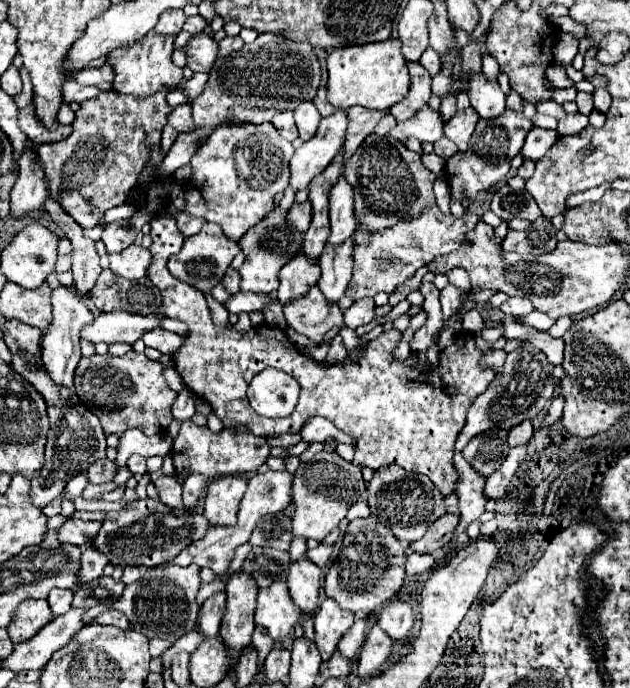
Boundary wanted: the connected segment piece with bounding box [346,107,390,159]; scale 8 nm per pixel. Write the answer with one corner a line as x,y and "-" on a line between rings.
352,107
346,113
348,113
348,131
346,131
346,159
348,159
360,147
360,143
374,131
378,121
386,117
390,111

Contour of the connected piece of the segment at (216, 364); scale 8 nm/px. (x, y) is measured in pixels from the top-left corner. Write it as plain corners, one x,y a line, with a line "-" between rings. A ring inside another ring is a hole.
158,215
150,221
150,225
152,263
148,267
148,277
162,293
160,313
182,321
188,327
188,333
182,335
182,345
170,355
176,361
176,369
184,385
202,401
210,403
224,427
244,425
260,437
274,437
300,433
302,425
310,417
320,415
356,441
356,465
370,467
372,471
388,465
400,465
410,473
426,475
444,495
454,491
458,475
452,465
452,455
456,435
464,425
464,413
474,397
490,385
492,377
496,377
492,367
480,365
482,351
476,347
474,333
464,331
458,335
450,347
440,351
436,365
422,365
416,353
412,353
406,361
398,361
394,357
394,349
402,339
398,329
384,331
366,347
358,349
356,361
344,359
326,365
324,361
314,361
296,351
286,333
280,329
262,325
252,327
248,333
238,333
232,325
216,327
204,293
176,281
166,269
164,259
178,253
184,241
174,217
-
266,367
276,367
300,383
298,405
294,413
284,419
262,417
248,405
248,385
252,377

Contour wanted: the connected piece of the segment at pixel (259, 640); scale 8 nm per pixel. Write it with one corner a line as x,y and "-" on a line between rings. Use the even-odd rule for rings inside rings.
256,627
254,635
252,635
252,643
254,643
254,647
256,647
258,653
260,653
260,671
262,671
262,663
264,663
264,659
266,659
268,651
272,651
274,641
272,641
270,637
266,637
264,631
260,631
260,627

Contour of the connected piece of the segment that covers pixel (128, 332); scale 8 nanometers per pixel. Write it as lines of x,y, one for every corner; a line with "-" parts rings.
110,311
96,317
94,323
82,329
82,339
98,345
98,343
134,343
142,337
144,331
158,327
158,319
162,315
134,315
128,311

